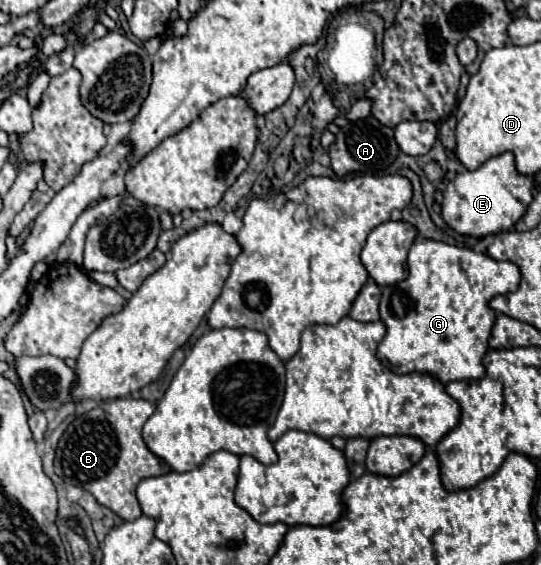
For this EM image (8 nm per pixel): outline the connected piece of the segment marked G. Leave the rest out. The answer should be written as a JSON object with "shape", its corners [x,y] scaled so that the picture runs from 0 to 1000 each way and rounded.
{"shape":[[[799,423],[765,427],[750,465],[754,490],[706,512],[702,565],[713,575],[713,593],[699,611],[699,635],[706,642],[717,639],[739,660],[791,660],[817,681],[847,671],[887,671],[898,660],[891,628],[902,621],[902,596],[917,565],[902,533],[917,522],[954,515],[961,476],[943,462],[917,462],[895,448],[876,448],[865,437],[839,437]]]}

